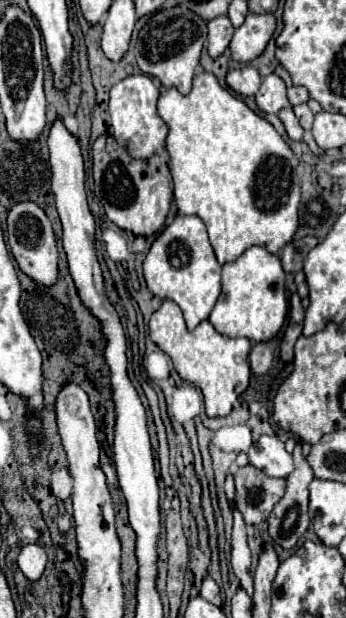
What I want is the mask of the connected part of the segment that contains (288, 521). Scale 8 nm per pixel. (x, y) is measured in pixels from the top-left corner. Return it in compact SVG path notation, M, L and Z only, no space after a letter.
M297 443L293 451L295 469L287 477L287 489L285 495L279 499L279 503L273 507L269 515L269 535L275 545L281 545L285 549L295 547L303 533L309 527L309 483L313 481L313 469L301 455L301 445Z

